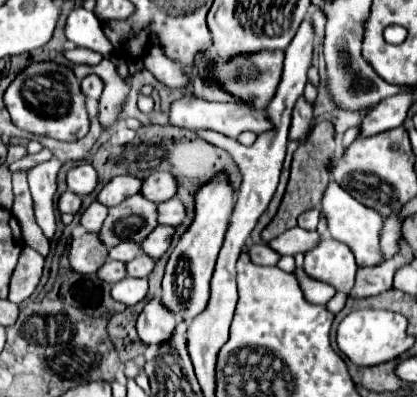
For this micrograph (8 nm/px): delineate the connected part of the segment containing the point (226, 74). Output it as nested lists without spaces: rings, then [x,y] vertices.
[[[257,52],[247,58],[237,58],[229,64],[221,64],[221,82],[225,88],[255,104],[255,108],[265,108],[279,86],[283,72],[283,52]]]

